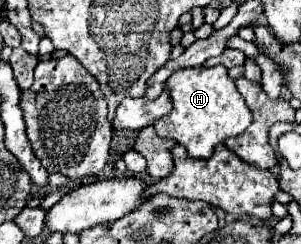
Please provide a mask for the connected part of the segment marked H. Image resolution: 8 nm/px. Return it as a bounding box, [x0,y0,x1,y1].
[153,66,251,158]

